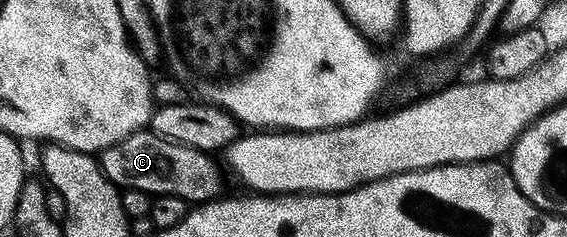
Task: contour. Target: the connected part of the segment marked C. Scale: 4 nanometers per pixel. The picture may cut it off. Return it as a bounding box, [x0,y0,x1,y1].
[101,129,223,205]

